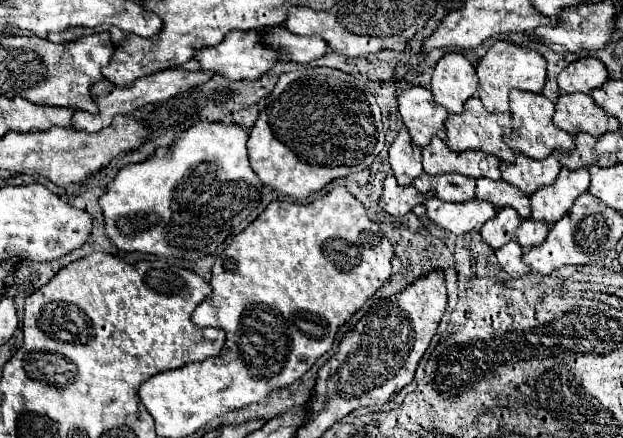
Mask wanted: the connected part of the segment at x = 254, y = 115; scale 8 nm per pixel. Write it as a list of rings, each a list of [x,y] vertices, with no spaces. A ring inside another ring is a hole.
[[[252,104],[250,108],[244,108],[244,110],[234,112],[234,122],[238,122],[246,130],[250,130],[256,120],[258,120],[258,106],[256,104]]]

